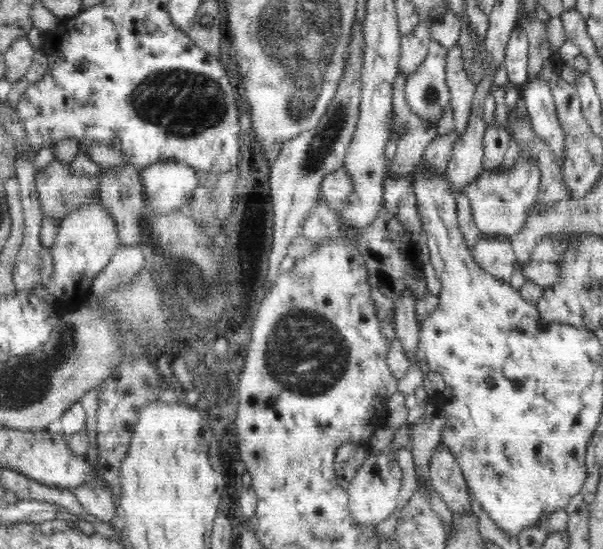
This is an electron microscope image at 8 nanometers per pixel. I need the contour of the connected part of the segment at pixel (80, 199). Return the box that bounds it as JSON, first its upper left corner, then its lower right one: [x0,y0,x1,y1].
[36,160,99,221]

